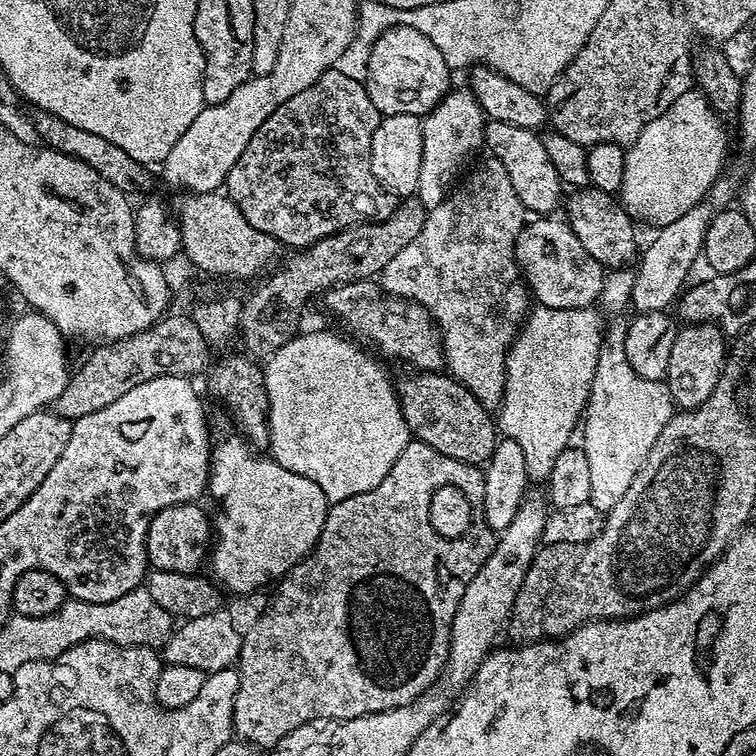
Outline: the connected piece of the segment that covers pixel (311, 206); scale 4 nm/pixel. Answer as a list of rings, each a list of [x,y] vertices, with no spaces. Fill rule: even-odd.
[[[336,71],[324,72],[314,86],[306,86],[306,90],[294,94],[294,98],[286,98],[286,102],[254,130],[254,138],[250,138],[238,162],[230,166],[226,181],[226,195],[246,214],[246,222],[250,222],[254,230],[270,234],[277,245],[289,244],[292,250],[309,248],[314,242],[353,224],[384,220],[390,211],[389,197],[382,194],[370,166],[370,142],[374,142],[374,130],[378,130],[381,114],[374,102],[370,102],[363,79],[356,77],[355,80],[348,72]]]

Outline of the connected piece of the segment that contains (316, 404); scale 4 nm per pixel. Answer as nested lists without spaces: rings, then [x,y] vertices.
[[[304,330],[297,334],[293,340],[286,342],[286,346],[282,346],[272,356],[267,357],[266,363],[262,368],[264,385],[268,391],[267,447],[270,449],[270,455],[272,459],[278,462],[278,466],[282,466],[286,470],[294,470],[294,474],[298,474],[302,478],[310,478],[310,482],[316,483],[322,490],[322,494],[326,494],[329,502],[350,498],[354,494],[362,494],[366,490],[374,490],[374,486],[378,486],[378,482],[382,482],[382,478],[386,478],[386,474],[390,474],[390,466],[394,466],[394,462],[398,462],[402,450],[410,439],[408,423],[402,414],[400,399],[396,396],[396,386],[393,377],[388,377],[384,373],[383,366],[375,364],[363,352],[365,349],[363,347],[360,348],[355,348],[350,341],[343,340],[342,337],[335,336],[332,332],[307,332],[307,330]]]

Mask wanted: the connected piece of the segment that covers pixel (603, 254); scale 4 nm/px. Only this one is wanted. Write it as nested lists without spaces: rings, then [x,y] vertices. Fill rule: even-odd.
[[[587,186],[583,187],[579,190],[573,191],[571,193],[573,196],[566,200],[566,208],[568,204],[568,213],[566,213],[566,219],[569,224],[571,224],[572,229],[574,230],[574,234],[578,234],[578,242],[582,242],[582,246],[585,250],[588,251],[595,259],[599,262],[600,265],[605,268],[605,270],[611,270],[613,268],[626,268],[629,267],[637,259],[638,256],[638,247],[636,248],[636,228],[637,225],[634,223],[634,220],[629,216],[625,206],[620,203],[619,199],[611,192],[603,192],[602,190],[598,190],[597,188]]]

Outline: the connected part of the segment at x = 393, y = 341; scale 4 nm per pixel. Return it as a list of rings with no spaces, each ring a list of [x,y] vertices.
[[[375,279],[337,284],[323,293],[322,300],[350,331],[365,340],[365,345],[373,344],[382,355],[412,364],[408,366],[421,372],[439,372],[445,367],[444,343],[432,315],[420,304],[388,295]]]

